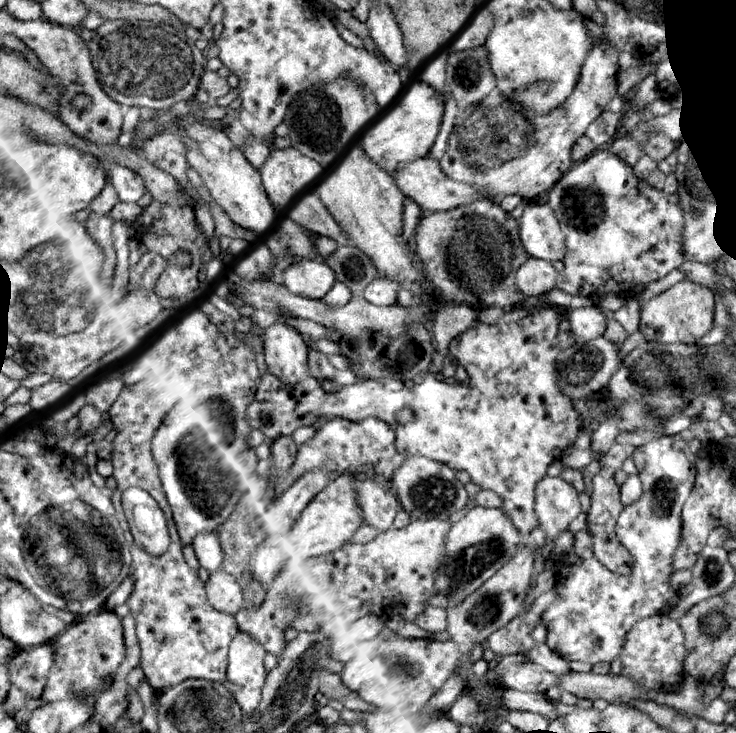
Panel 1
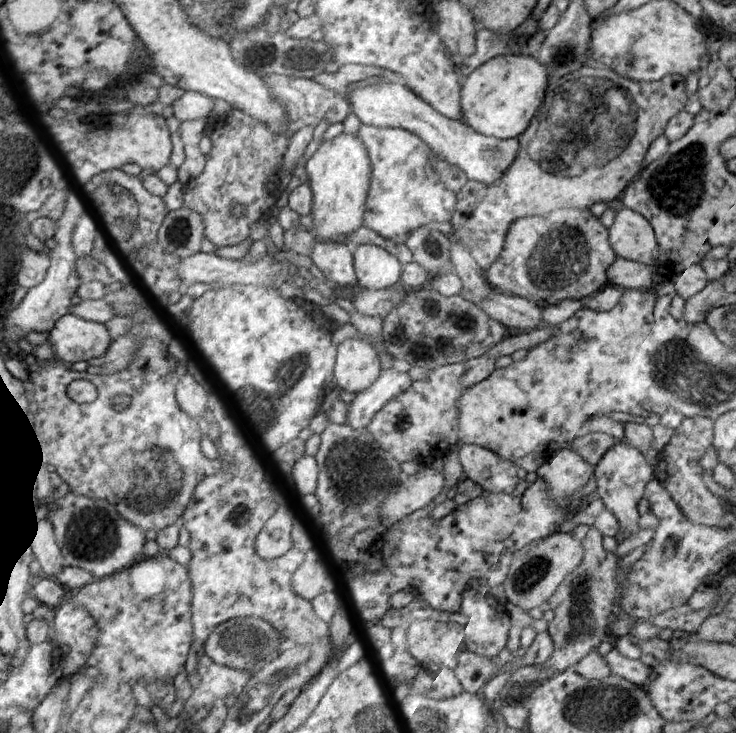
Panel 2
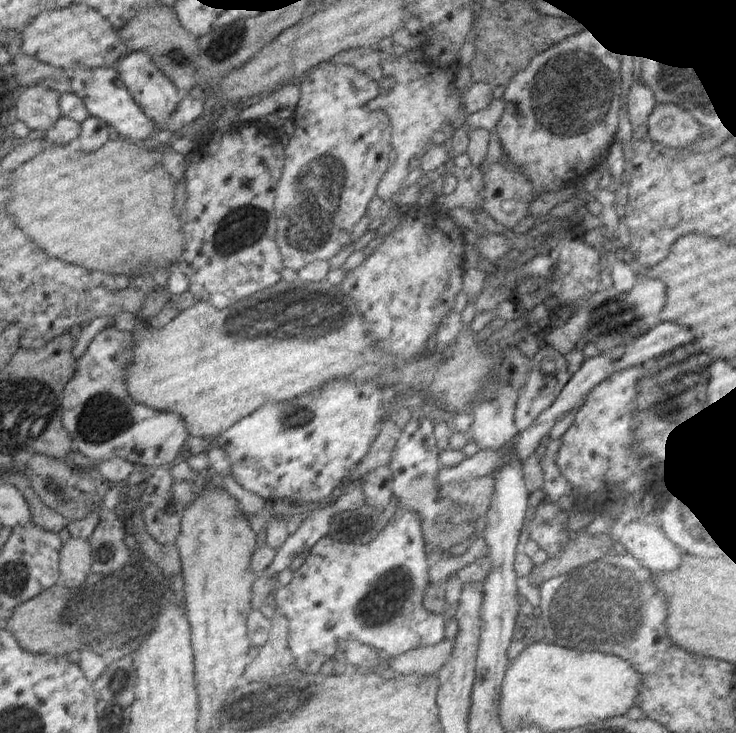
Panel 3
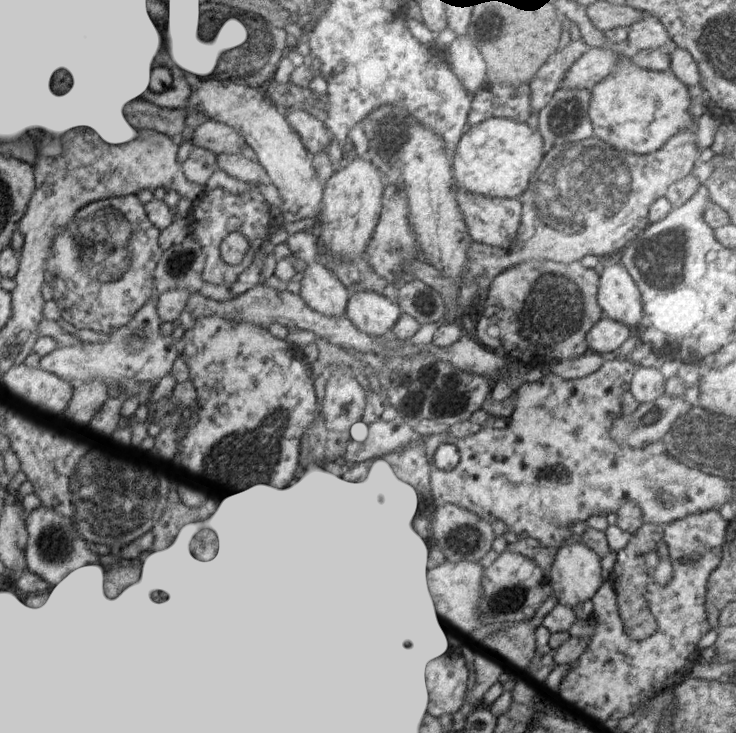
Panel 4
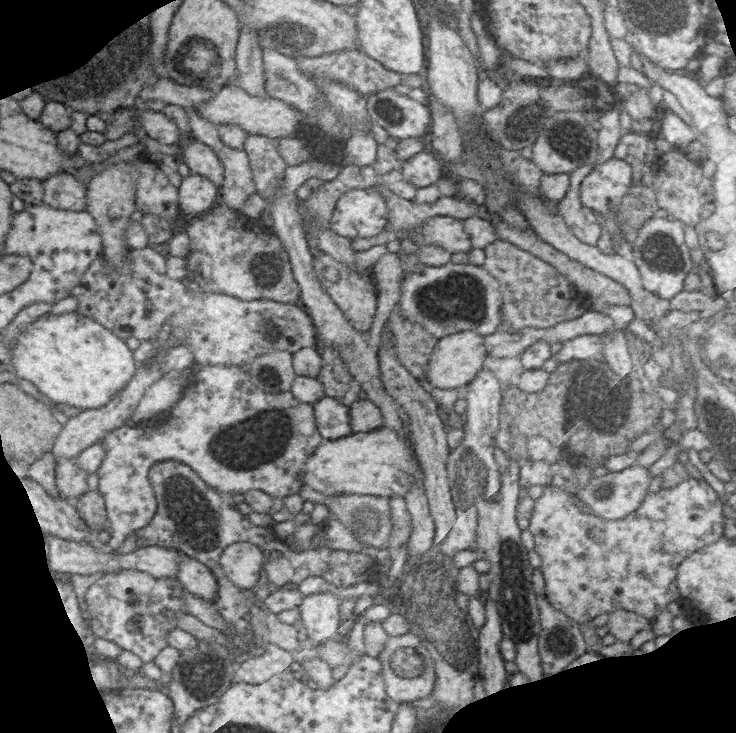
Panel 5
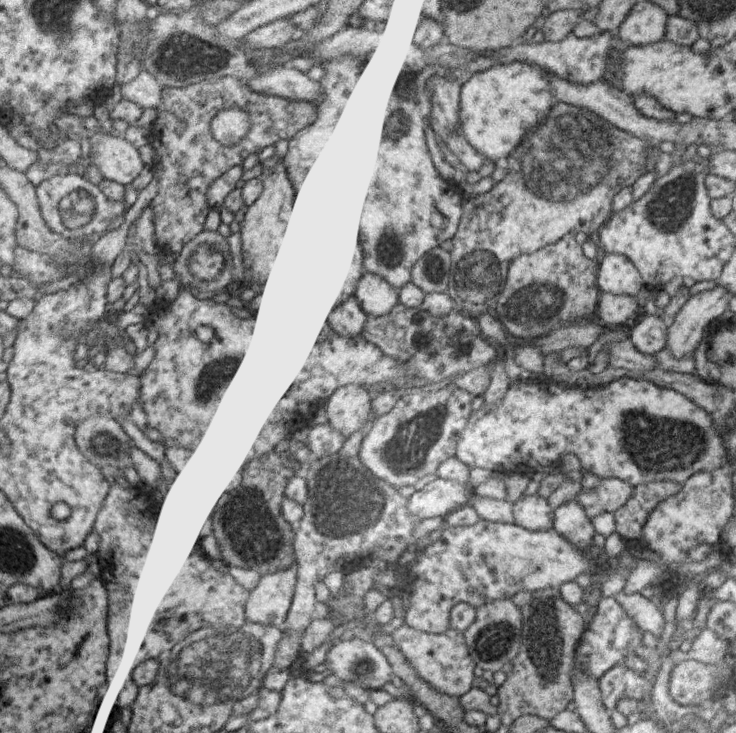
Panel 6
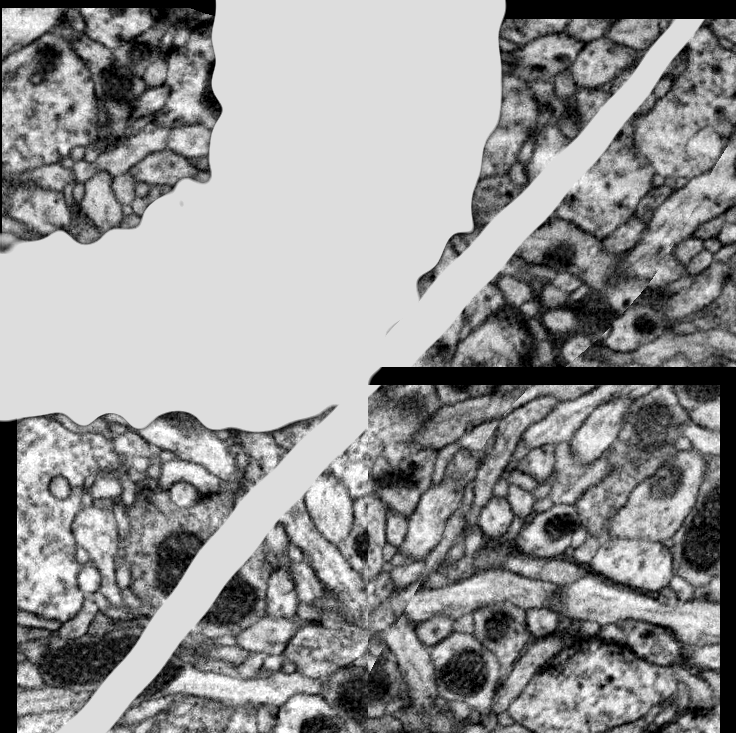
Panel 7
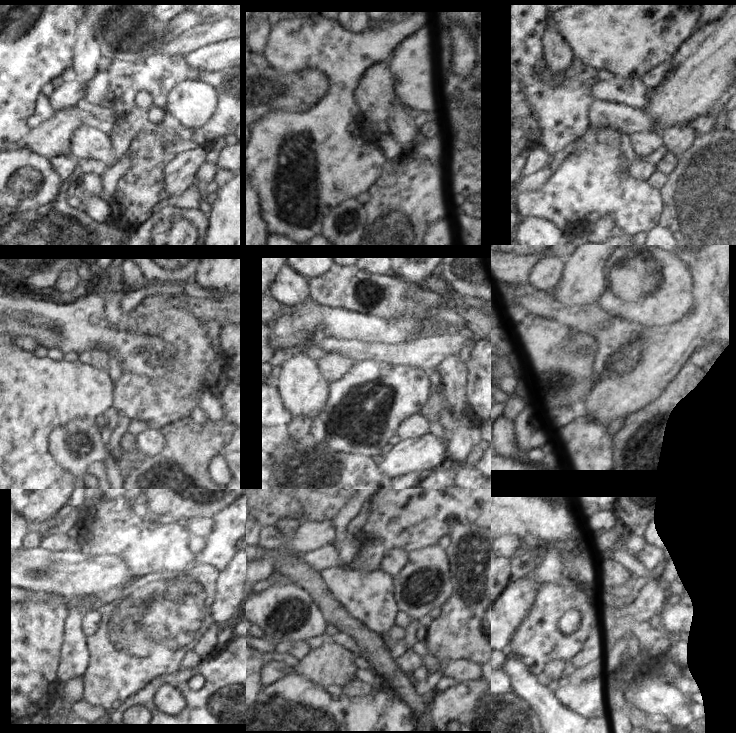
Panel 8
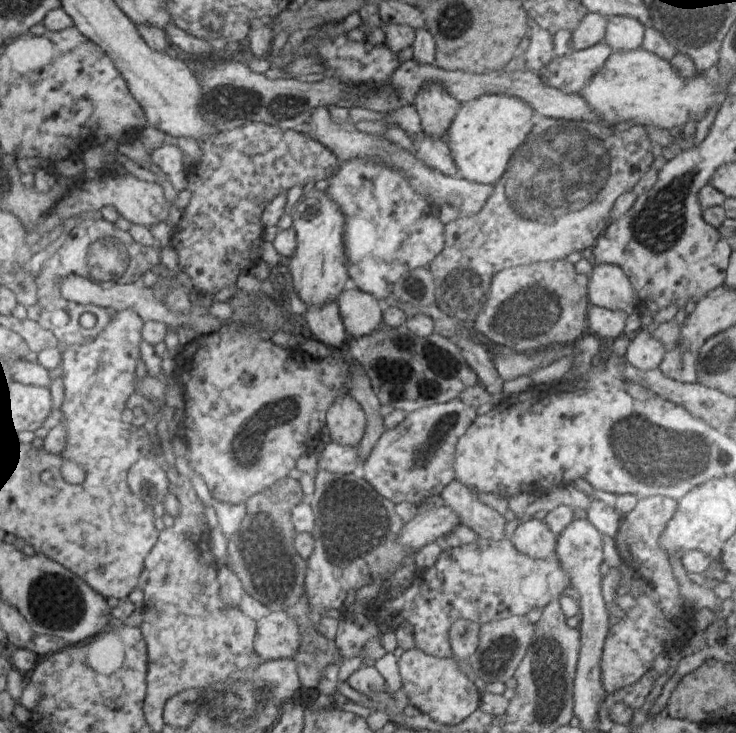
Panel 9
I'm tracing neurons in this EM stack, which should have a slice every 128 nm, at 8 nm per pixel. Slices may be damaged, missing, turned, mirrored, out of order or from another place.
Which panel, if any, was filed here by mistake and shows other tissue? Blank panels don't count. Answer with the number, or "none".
3

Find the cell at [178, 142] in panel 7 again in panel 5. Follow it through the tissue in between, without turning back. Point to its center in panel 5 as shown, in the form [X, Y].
[198, 579]

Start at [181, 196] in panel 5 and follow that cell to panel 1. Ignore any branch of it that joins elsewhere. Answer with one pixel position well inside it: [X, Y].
[544, 238]

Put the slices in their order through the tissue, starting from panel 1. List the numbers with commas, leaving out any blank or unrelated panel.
1, 4, 2, 9, 6, 8, 5, 7

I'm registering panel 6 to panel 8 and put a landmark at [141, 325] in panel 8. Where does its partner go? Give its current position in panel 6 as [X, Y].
[176, 338]

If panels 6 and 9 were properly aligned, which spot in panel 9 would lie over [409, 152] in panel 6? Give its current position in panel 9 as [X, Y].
[399, 174]

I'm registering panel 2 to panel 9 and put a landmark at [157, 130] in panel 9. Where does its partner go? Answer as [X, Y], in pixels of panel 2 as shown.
[174, 82]

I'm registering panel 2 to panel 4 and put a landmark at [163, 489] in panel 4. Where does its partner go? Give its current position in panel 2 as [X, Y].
[198, 474]

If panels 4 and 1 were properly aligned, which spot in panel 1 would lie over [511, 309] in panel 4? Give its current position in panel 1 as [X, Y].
[442, 262]

